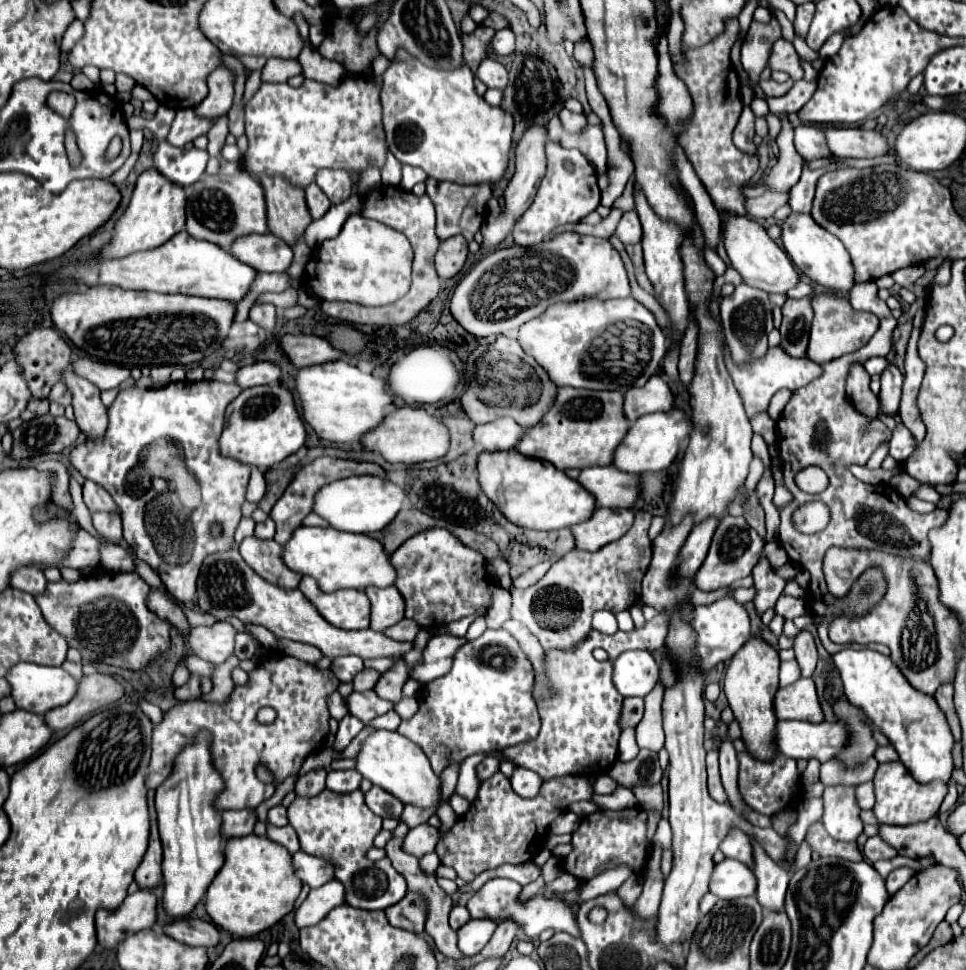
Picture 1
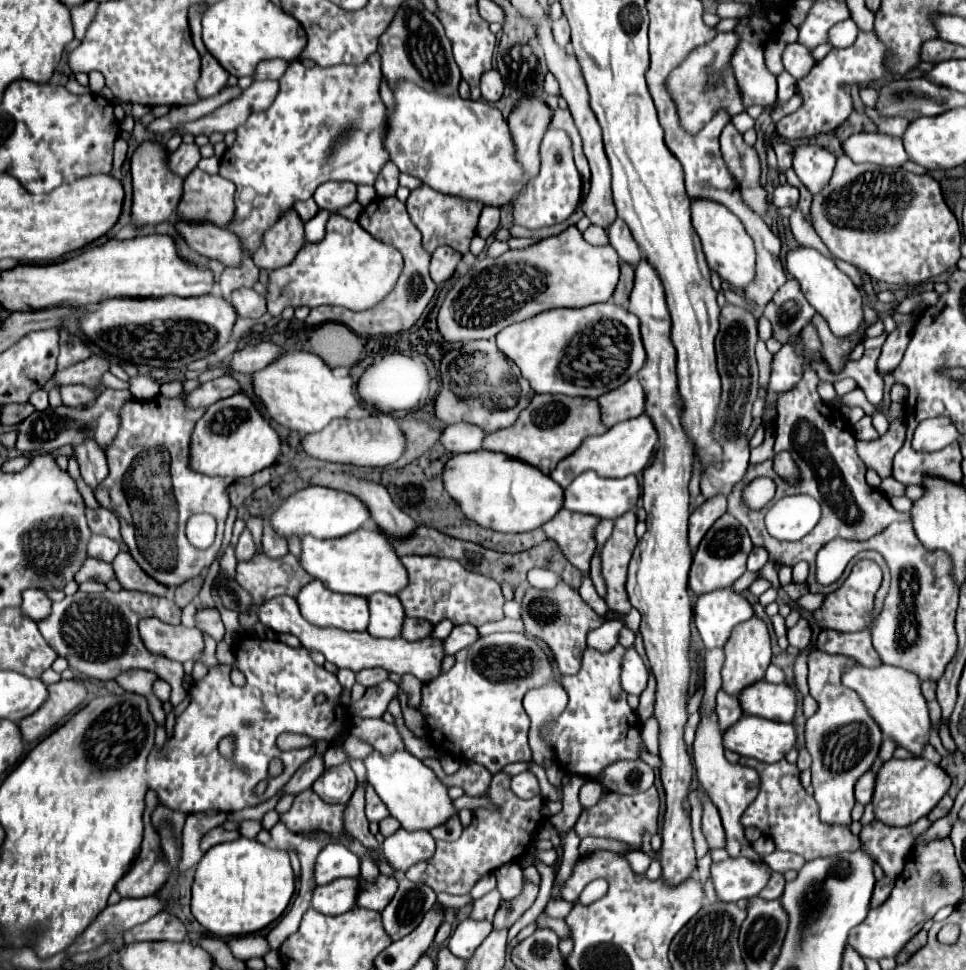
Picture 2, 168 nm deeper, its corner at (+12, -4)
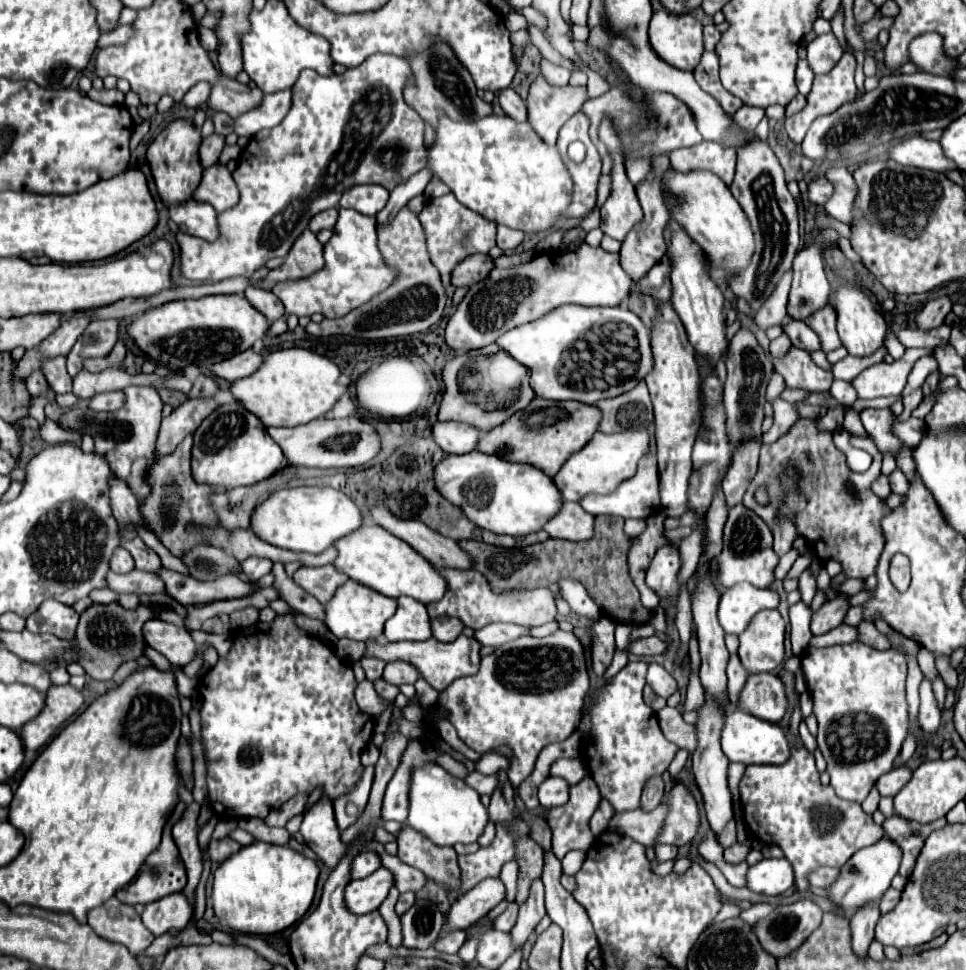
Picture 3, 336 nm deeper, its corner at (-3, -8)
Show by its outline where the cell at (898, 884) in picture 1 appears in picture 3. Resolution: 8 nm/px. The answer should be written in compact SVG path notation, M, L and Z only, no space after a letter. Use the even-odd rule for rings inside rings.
M888 888L888 890L884 892L882 900L880 900L880 912L882 912L882 914L888 914L888 912L898 904L898 900L900 900L900 892L894 890L894 888Z

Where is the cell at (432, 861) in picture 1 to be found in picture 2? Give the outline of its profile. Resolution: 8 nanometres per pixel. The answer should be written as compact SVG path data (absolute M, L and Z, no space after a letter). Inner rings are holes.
M401 876L393 900L381 912L385 932L393 940L405 938L419 926L419 922L435 902L437 898L433 888L421 882L413 882L407 876Z

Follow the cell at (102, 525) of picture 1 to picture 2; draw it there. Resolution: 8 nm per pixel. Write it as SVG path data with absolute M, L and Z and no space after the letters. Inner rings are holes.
M93 534L87 544L87 554L105 562L113 562L117 552L121 552L121 544L103 534Z

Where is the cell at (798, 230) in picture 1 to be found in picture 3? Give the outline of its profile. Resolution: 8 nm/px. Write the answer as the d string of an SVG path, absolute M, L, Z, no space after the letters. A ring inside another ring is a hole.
M842 282L836 292L830 296L830 302L834 304L836 312L838 312L838 334L842 340L842 346L848 350L848 354L852 356L872 356L878 348L884 346L884 338L886 338L886 320L880 314L880 310L872 304L872 300L864 294L862 288L850 284L850 282Z

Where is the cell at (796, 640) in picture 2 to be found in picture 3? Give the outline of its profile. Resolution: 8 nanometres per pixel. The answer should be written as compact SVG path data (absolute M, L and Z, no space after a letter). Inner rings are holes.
M838 594L834 600L826 600L822 604L822 608L816 610L814 616L812 616L812 624L810 624L812 634L820 636L820 634L826 634L832 628L840 626L846 612L848 612L848 608L850 608L850 604L848 604L846 594Z

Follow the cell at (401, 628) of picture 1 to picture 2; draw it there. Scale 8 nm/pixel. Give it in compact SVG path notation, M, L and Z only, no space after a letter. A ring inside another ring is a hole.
M405 618L403 622L403 630L401 630L401 636L405 640L421 640L425 636L429 636L431 632L431 624L427 620L413 620L413 618Z

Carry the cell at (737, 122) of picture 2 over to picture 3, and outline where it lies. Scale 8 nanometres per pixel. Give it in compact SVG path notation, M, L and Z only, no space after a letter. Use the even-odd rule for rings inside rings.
M742 106L736 110L734 114L734 120L738 122L738 126L744 126L748 132L754 132L756 124L764 118L764 110L762 108L756 108L756 106Z

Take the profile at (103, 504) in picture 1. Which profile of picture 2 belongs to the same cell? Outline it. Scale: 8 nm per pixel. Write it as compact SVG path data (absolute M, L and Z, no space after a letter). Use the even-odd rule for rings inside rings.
M85 508L85 516L87 516L91 532L97 532L97 534L103 534L103 536L117 540L125 550L125 544L123 544L121 534L119 534L119 520L115 518L115 514L111 510L107 510L107 508L95 508L95 510Z

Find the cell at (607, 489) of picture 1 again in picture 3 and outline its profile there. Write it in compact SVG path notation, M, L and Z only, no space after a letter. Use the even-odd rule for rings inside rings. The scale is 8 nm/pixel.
M650 446L648 452L638 462L638 472L636 472L634 478L620 484L620 488L616 488L616 492L612 492L608 496L586 496L580 502L580 506L592 516L610 514L610 516L622 516L622 518L648 518L652 512L656 512L660 508L660 490L658 490L658 486L660 486L660 476L658 476L656 448Z

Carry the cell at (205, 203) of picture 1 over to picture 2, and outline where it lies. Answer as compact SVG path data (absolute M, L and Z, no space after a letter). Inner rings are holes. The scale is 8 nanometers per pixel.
M195 168L187 178L185 178L185 186L183 186L183 196L181 202L177 206L177 220L181 222L189 222L189 224L215 224L219 228L229 228L229 224L235 218L235 186L221 178L219 174L211 176L201 172L199 168Z

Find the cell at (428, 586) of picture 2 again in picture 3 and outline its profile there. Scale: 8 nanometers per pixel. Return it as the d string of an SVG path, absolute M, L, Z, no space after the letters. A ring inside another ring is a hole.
M440 570L444 578L448 580L448 592L444 594L442 600L428 604L428 614L430 618L436 616L456 616L460 618L468 628L480 630L486 624L492 622L512 622L512 624L524 624L524 626L542 626L550 620L556 620L556 604L554 596L548 588L514 588L514 590L504 590L500 596L496 592L488 592L482 588L492 588L488 580L476 572L476 570Z

